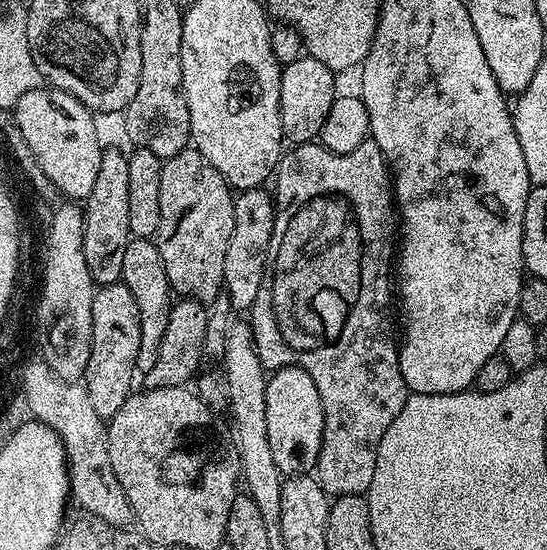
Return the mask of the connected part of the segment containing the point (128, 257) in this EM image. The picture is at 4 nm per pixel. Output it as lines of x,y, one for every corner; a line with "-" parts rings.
134,238
128,248
124,248
124,268
120,280
128,292
136,296
136,308
140,308
140,352
136,352
136,364
138,370
144,372
156,364
160,340
164,340
164,327
168,324
168,312
172,305
168,272
164,272
164,260
160,260
157,241

